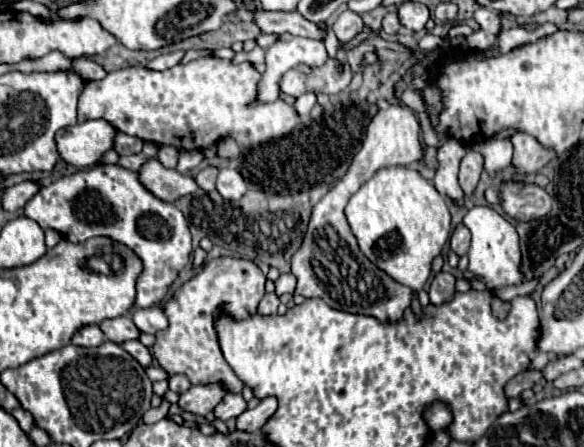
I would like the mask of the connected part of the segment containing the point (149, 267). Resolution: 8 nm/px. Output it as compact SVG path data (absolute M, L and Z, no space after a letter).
M97 164L63 176L43 186L23 208L23 216L35 220L43 230L51 228L69 242L85 242L93 236L107 236L129 246L143 260L143 274L137 280L135 308L157 304L177 274L191 260L191 234L185 216L171 202L159 200L139 180L139 172L119 164Z

